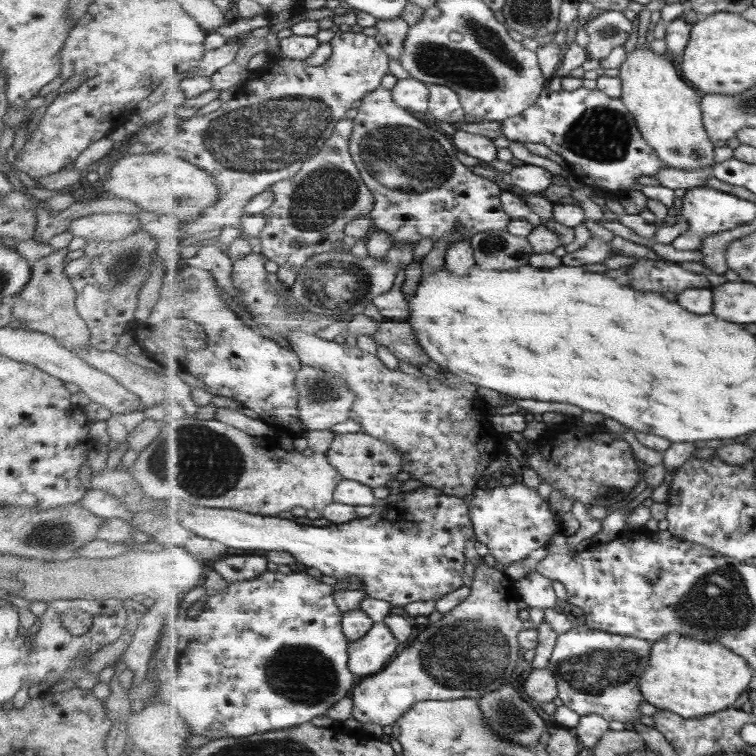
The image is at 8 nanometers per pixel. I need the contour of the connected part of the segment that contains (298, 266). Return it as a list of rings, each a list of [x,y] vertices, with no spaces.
[[[342,120],[336,128],[333,137],[326,143],[323,151],[308,161],[296,176],[276,183],[270,190],[276,193],[276,202],[264,212],[266,225],[260,236],[262,252],[269,260],[278,263],[279,278],[289,287],[296,284],[299,272],[306,268],[306,264],[323,252],[332,252],[344,242],[347,227],[357,218],[370,216],[375,210],[377,198],[364,180],[363,173],[355,161],[352,152],[352,137],[355,135],[355,120]]]

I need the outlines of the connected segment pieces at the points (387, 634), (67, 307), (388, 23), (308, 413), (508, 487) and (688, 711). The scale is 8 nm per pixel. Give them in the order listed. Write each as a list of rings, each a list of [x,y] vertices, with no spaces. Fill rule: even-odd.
[[[386,621],[377,622],[375,627],[359,641],[351,641],[351,669],[357,676],[372,676],[382,672],[402,650],[402,644],[386,624]]]
[[[64,247],[55,250],[46,258],[40,258],[31,267],[31,279],[27,285],[17,295],[12,296],[10,303],[13,316],[21,320],[22,327],[49,334],[62,346],[78,352],[90,345],[91,332],[85,320],[78,314],[75,307],[76,291],[71,278],[64,273],[68,252],[68,248]]]
[[[396,18],[396,20],[379,20],[377,23],[379,29],[375,36],[383,46],[384,51],[397,61],[402,60],[404,54],[404,42],[410,35],[410,24],[404,18]]]
[[[303,365],[296,379],[296,386],[299,389],[299,409],[303,417],[302,421],[310,431],[330,430],[332,426],[352,418],[354,405],[359,396],[342,375],[329,373],[323,368]]]
[[[505,480],[498,488],[478,488],[470,504],[476,540],[486,544],[496,560],[506,566],[530,558],[530,554],[538,548],[548,549],[552,539],[563,532],[560,513],[552,510],[551,502],[542,498],[536,488],[525,483]]]
[[[672,632],[672,636],[654,644],[652,668],[644,674],[641,686],[647,702],[658,709],[695,719],[731,709],[734,702],[750,690],[748,686],[755,674],[749,660],[721,642],[700,642]]]

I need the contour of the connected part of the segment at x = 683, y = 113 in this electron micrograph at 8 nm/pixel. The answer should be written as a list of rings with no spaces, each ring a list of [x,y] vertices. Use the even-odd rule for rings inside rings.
[[[652,43],[637,46],[621,64],[623,100],[635,114],[640,130],[668,167],[701,169],[716,164],[716,145],[704,126],[700,94],[682,78],[675,61],[656,54]]]

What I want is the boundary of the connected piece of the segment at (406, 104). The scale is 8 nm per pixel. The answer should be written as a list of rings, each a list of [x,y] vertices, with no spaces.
[[[410,77],[399,81],[395,93],[396,102],[408,111],[428,113],[431,105],[431,88],[428,83]]]

